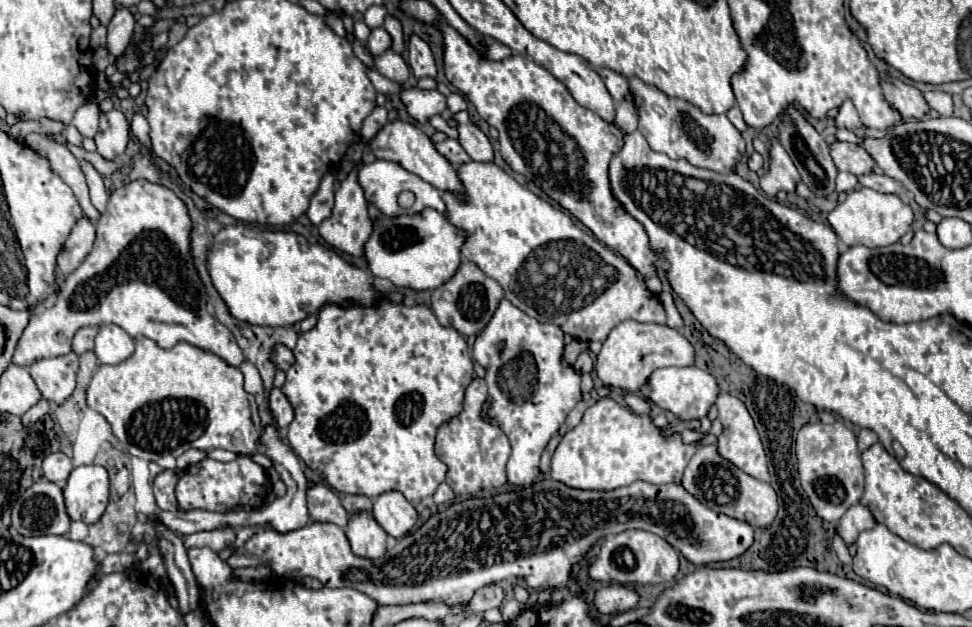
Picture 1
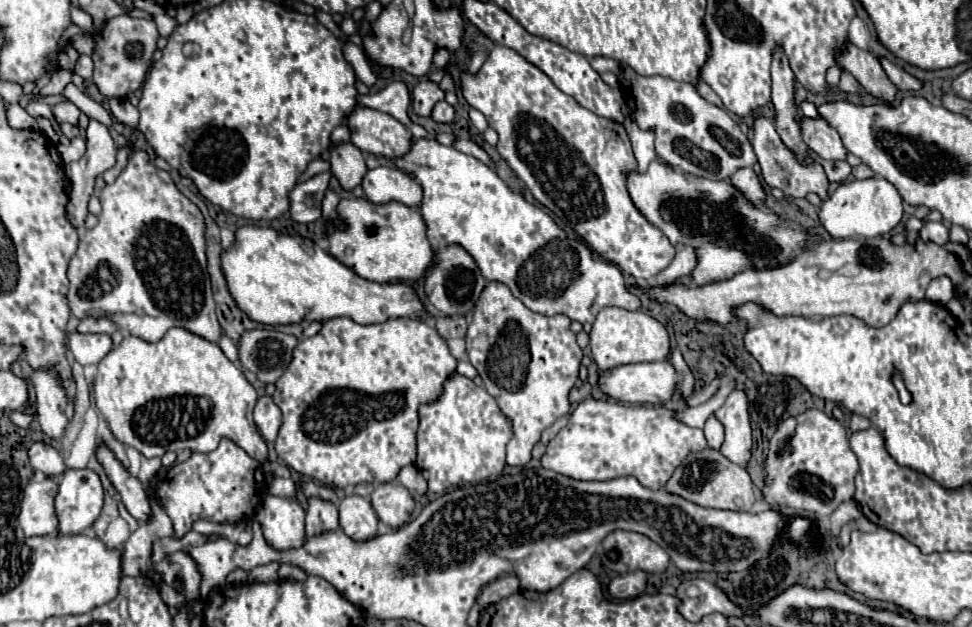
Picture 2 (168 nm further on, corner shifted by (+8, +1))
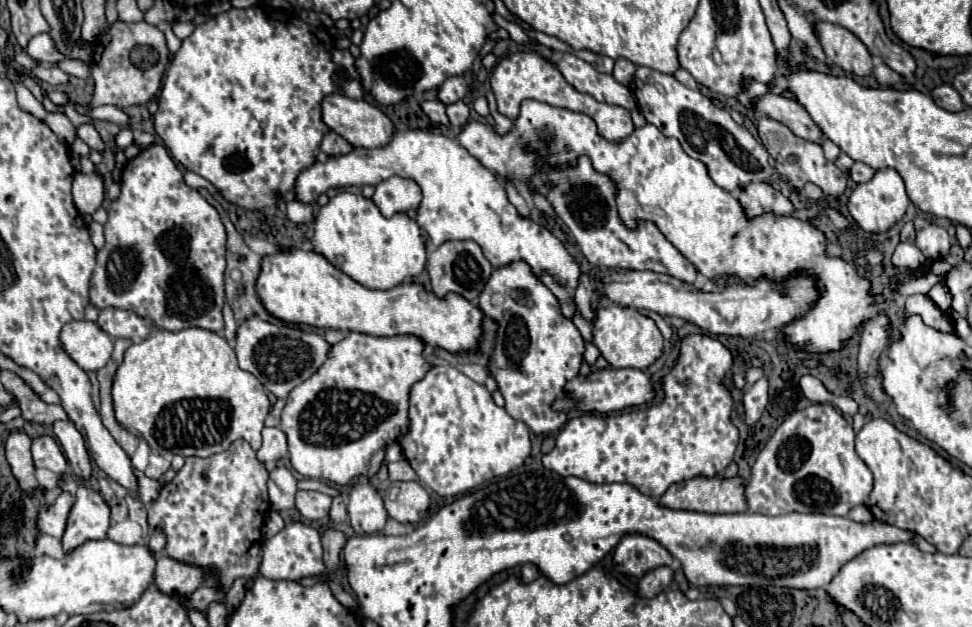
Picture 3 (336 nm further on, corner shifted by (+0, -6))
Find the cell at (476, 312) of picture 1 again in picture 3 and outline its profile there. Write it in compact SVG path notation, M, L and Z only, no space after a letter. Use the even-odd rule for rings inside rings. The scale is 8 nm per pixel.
M464 240L464 242L444 242L440 248L436 248L436 250L428 256L426 270L428 270L428 274L430 274L432 292L434 292L436 296L446 296L446 294L454 292L454 294L460 294L462 298L470 300L472 304L478 304L478 296L482 294L482 288L486 286L486 280L492 276L492 266L490 266L490 262L484 258L480 246L474 244L472 240Z

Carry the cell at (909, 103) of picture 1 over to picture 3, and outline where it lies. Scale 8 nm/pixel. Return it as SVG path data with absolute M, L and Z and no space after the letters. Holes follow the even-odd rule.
M830 22L816 24L818 38L822 48L832 64L840 66L846 74L870 76L872 74L872 56L868 48L846 28Z

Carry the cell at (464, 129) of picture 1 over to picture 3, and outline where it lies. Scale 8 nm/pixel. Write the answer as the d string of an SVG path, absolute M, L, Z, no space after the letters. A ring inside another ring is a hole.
M438 100L424 102L424 104L422 104L422 110L428 114L428 118L430 118L432 122L450 126L450 120L448 120L448 114L446 114L446 106L444 106L442 102L438 102Z

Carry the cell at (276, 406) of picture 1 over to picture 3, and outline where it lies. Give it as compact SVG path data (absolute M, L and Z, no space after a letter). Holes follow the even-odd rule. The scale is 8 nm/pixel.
M264 426L262 430L262 448L258 450L258 458L264 462L264 464L274 464L278 462L280 458L284 458L288 454L288 448L286 448L286 434L280 430L280 428L270 428L270 426Z

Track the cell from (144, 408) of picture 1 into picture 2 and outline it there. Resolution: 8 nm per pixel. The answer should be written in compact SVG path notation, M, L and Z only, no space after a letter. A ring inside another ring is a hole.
M172 327L158 343L148 343L134 335L126 337L100 361L94 395L96 407L108 421L114 437L130 447L136 447L146 457L162 457L166 451L180 449L208 453L218 447L222 437L230 437L258 463L268 461L266 443L252 421L252 409L258 399L256 389L216 343L206 341L184 327Z

